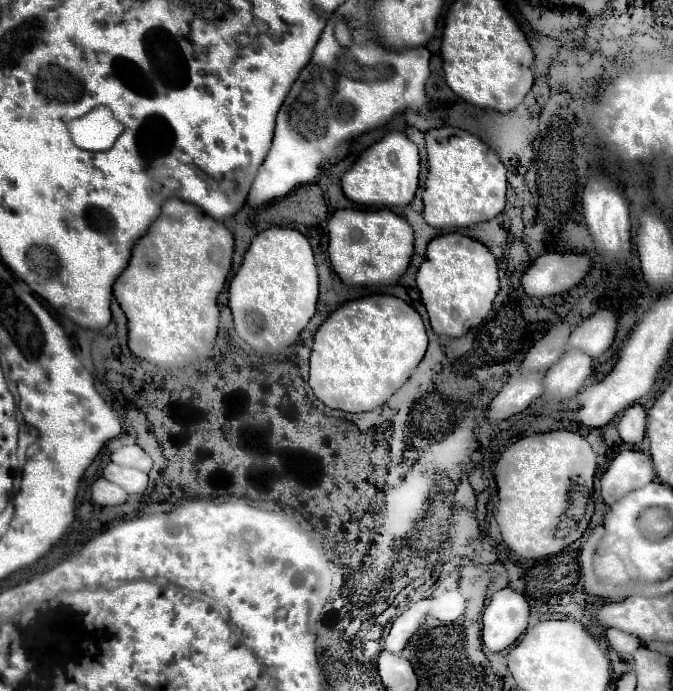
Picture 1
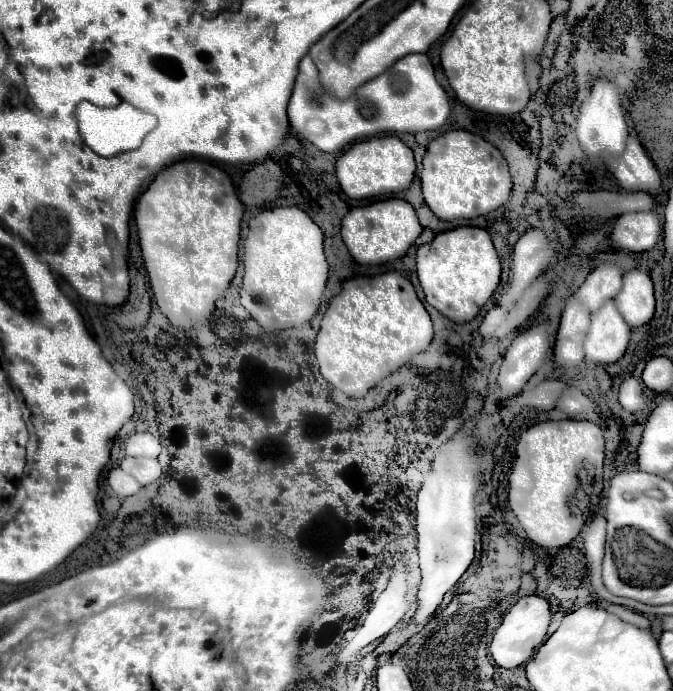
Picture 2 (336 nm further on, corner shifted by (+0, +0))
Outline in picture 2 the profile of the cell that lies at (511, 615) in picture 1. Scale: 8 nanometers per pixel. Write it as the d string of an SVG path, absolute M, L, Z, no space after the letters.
M524 596L524 598L520 598L504 614L502 624L496 630L494 640L490 644L490 654L496 660L496 664L502 666L502 668L508 668L508 670L526 664L534 656L534 650L546 640L550 618L552 618L552 612L550 612L550 606L548 606L548 602L544 598L540 598L540 596Z

